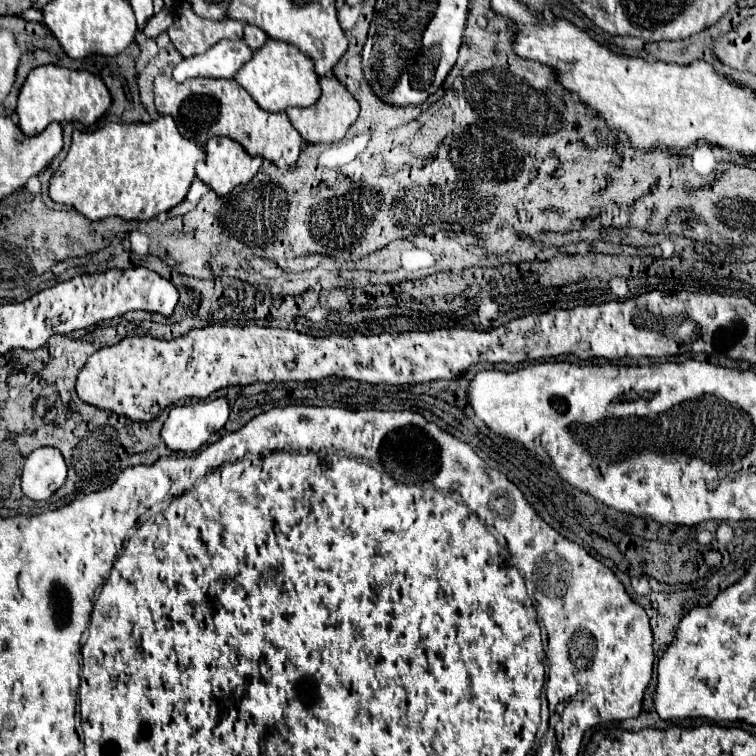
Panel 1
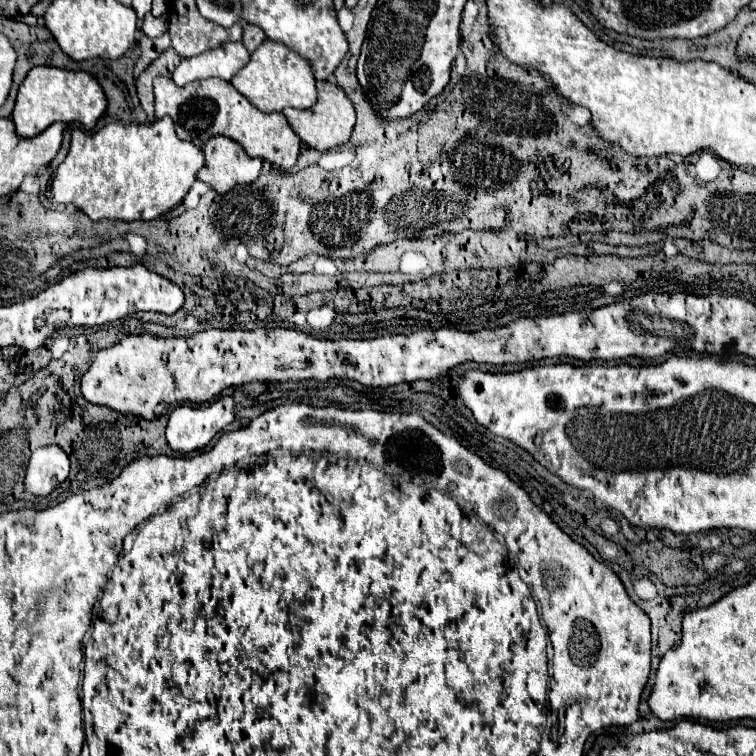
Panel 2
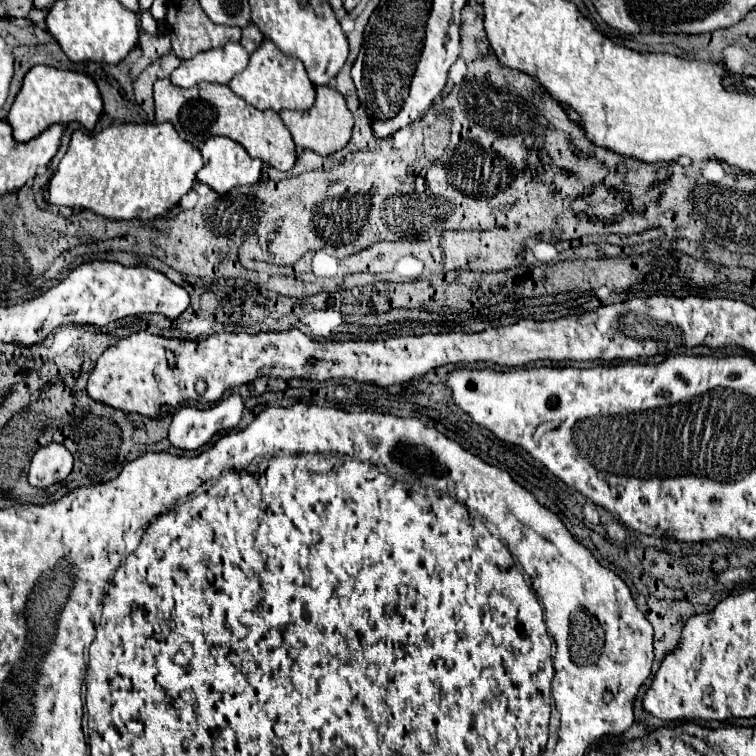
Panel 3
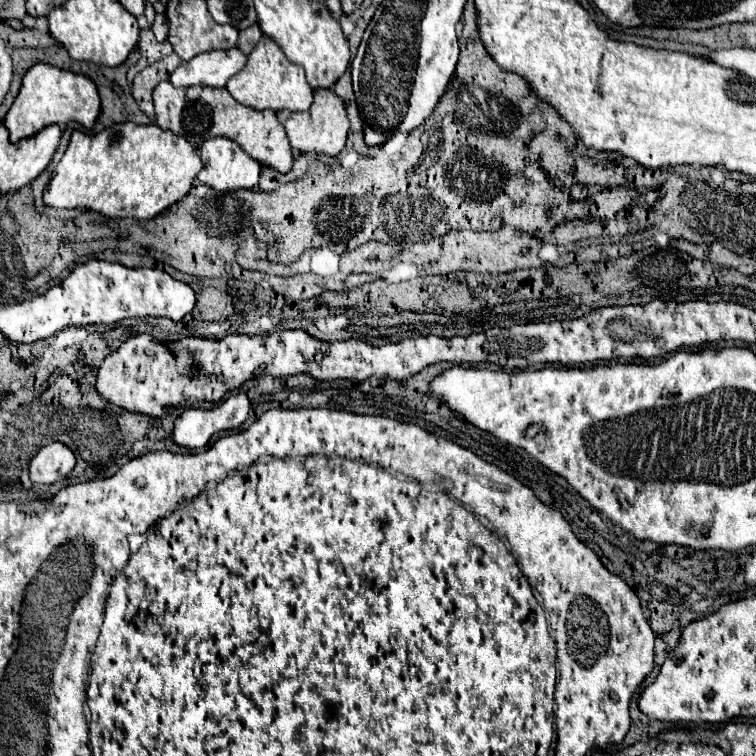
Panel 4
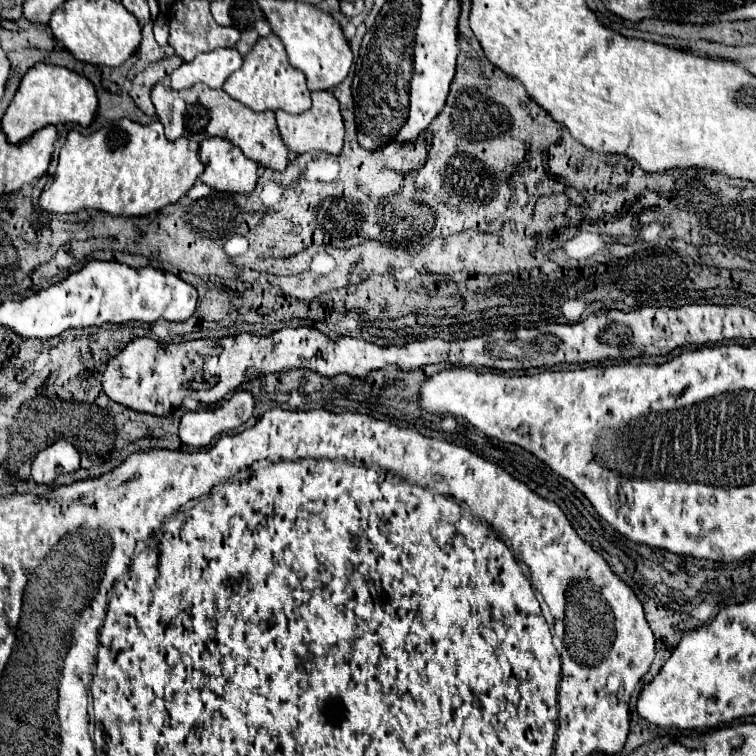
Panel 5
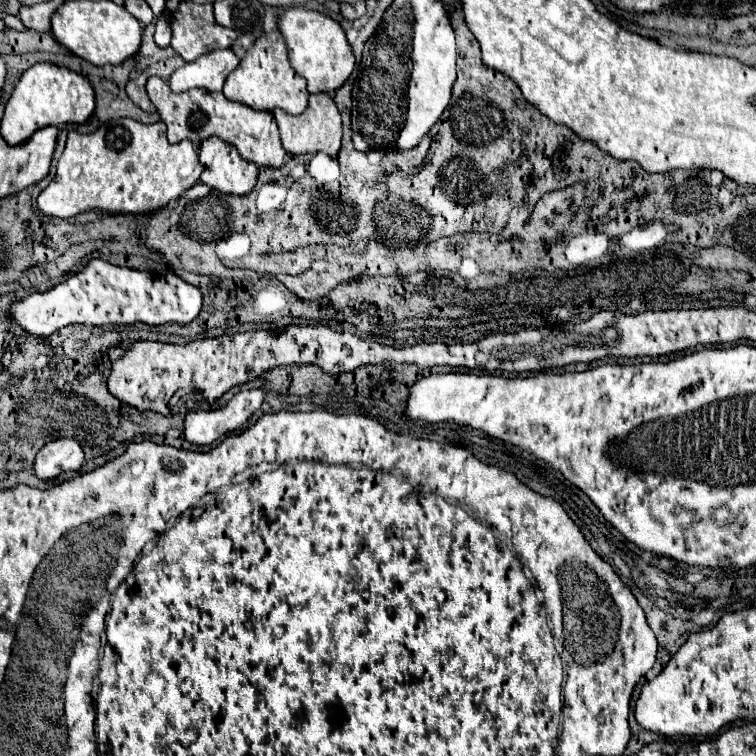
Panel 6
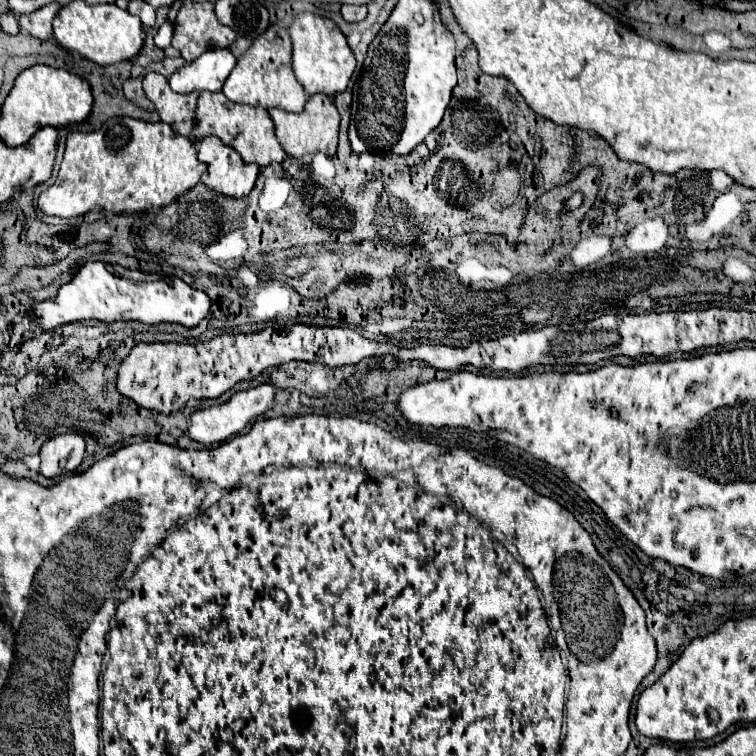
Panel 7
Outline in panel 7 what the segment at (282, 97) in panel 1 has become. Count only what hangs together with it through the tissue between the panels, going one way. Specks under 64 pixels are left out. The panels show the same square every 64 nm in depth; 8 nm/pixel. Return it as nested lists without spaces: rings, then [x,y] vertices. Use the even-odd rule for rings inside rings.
[[[270,24],[268,30],[252,42],[244,56],[238,58],[236,68],[224,82],[222,92],[230,102],[262,106],[266,110],[280,108],[286,112],[302,112],[306,94],[292,70],[292,38],[288,36],[288,30],[280,28],[278,24]]]

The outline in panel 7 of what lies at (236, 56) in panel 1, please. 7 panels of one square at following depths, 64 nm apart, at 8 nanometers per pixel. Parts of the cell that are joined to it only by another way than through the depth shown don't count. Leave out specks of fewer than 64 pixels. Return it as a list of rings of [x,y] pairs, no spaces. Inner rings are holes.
[[[228,48],[208,50],[198,60],[184,64],[168,82],[170,82],[170,88],[180,94],[188,94],[194,90],[220,92],[234,64],[236,64],[236,58]]]

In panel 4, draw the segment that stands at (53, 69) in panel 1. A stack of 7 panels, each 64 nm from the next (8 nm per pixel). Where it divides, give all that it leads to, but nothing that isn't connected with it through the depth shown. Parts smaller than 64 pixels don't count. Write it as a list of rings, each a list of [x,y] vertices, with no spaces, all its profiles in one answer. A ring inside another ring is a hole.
[[[36,64],[26,72],[20,92],[4,118],[4,126],[10,132],[12,144],[16,144],[18,140],[34,136],[36,132],[40,132],[50,124],[78,122],[84,128],[92,128],[98,112],[100,112],[100,98],[90,78],[50,64]]]

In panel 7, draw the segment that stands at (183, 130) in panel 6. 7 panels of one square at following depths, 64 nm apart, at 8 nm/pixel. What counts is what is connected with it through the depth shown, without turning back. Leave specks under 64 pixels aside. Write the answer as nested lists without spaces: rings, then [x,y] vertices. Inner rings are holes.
[[[150,72],[144,76],[144,92],[154,102],[162,122],[170,124],[178,136],[196,140],[196,138],[206,138],[210,134],[216,134],[224,144],[232,146],[242,156],[244,162],[254,162],[262,168],[274,162],[282,162],[286,158],[284,150],[280,148],[276,140],[274,124],[268,116],[268,110],[264,108],[228,102],[228,98],[222,92],[204,90],[204,92],[192,92],[192,94],[176,94],[170,90],[168,80],[156,72]]]

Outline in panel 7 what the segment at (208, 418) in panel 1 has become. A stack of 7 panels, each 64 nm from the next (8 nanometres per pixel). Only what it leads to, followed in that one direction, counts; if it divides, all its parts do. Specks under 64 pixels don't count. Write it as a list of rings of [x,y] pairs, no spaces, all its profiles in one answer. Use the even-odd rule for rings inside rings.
[[[260,384],[256,388],[238,390],[236,394],[232,394],[232,398],[228,402],[194,412],[190,418],[188,436],[202,444],[218,444],[218,442],[230,440],[236,436],[236,432],[242,432],[244,428],[248,428],[258,416],[266,414],[272,408],[274,398],[276,398],[276,388],[272,384]]]

